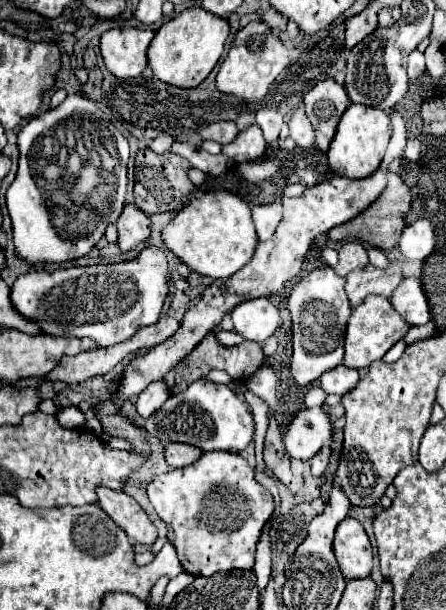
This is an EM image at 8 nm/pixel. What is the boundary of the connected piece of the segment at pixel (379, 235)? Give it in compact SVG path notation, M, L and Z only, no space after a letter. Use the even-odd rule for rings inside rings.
M390 173L388 175L388 185L380 193L380 197L368 209L364 209L358 217L354 217L352 221L342 223L342 225L334 227L332 231L328 231L328 239L332 239L332 241L360 239L360 241L364 241L364 243L368 243L372 247L378 247L378 249L388 251L388 249L392 249L392 247L398 245L398 239L402 235L402 229L404 229L404 215L410 209L410 199L412 197L410 197L410 191L404 185L404 181L398 175Z

